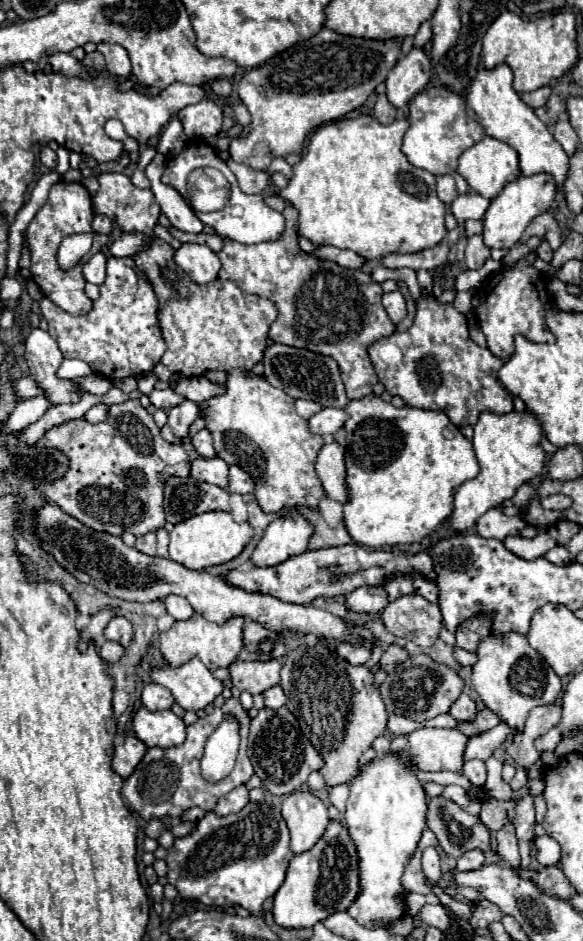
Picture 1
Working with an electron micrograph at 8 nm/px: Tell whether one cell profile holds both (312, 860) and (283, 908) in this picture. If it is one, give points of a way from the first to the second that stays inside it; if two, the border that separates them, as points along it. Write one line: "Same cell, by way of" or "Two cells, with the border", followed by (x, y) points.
Same cell, by way of (304, 886)

